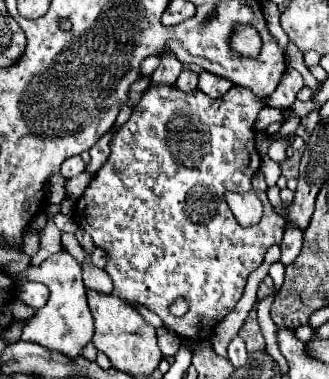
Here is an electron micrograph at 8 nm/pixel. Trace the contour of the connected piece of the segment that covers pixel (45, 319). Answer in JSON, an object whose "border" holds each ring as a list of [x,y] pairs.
{"border":[[[60,250],[54,256],[46,258],[40,266],[26,268],[20,276],[26,278],[27,281],[42,282],[50,288],[50,298],[46,306],[40,308],[32,318],[25,321],[20,340],[36,342],[46,348],[58,350],[66,354],[68,358],[76,358],[94,336],[94,318],[90,314],[88,300],[86,300],[82,266],[74,260],[74,256],[68,250]]]}

